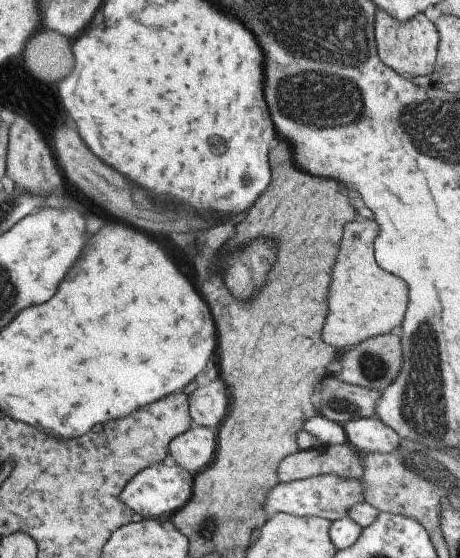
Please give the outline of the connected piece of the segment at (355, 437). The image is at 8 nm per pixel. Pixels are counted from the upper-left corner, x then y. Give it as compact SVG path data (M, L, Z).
M376 416L346 421L341 427L347 443L360 453L388 454L401 445L398 434Z

